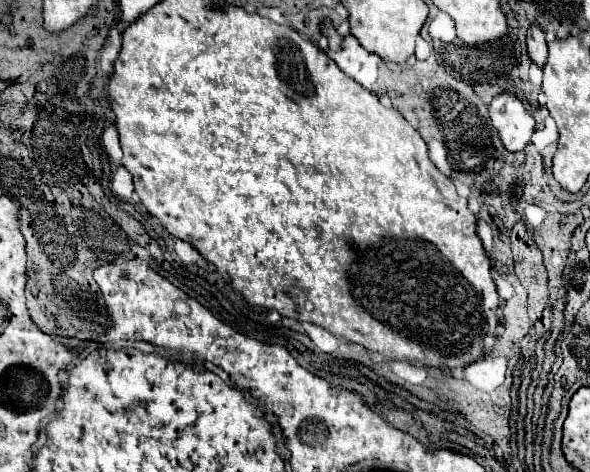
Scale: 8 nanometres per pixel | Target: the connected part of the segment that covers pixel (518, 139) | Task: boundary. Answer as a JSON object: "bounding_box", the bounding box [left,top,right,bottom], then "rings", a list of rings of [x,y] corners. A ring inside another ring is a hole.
{"bounding_box":[490,93,534,153],"rings":[[[500,93],[492,99],[490,119],[504,147],[512,153],[522,151],[534,133],[534,117],[526,109],[526,103],[514,93]]]}

